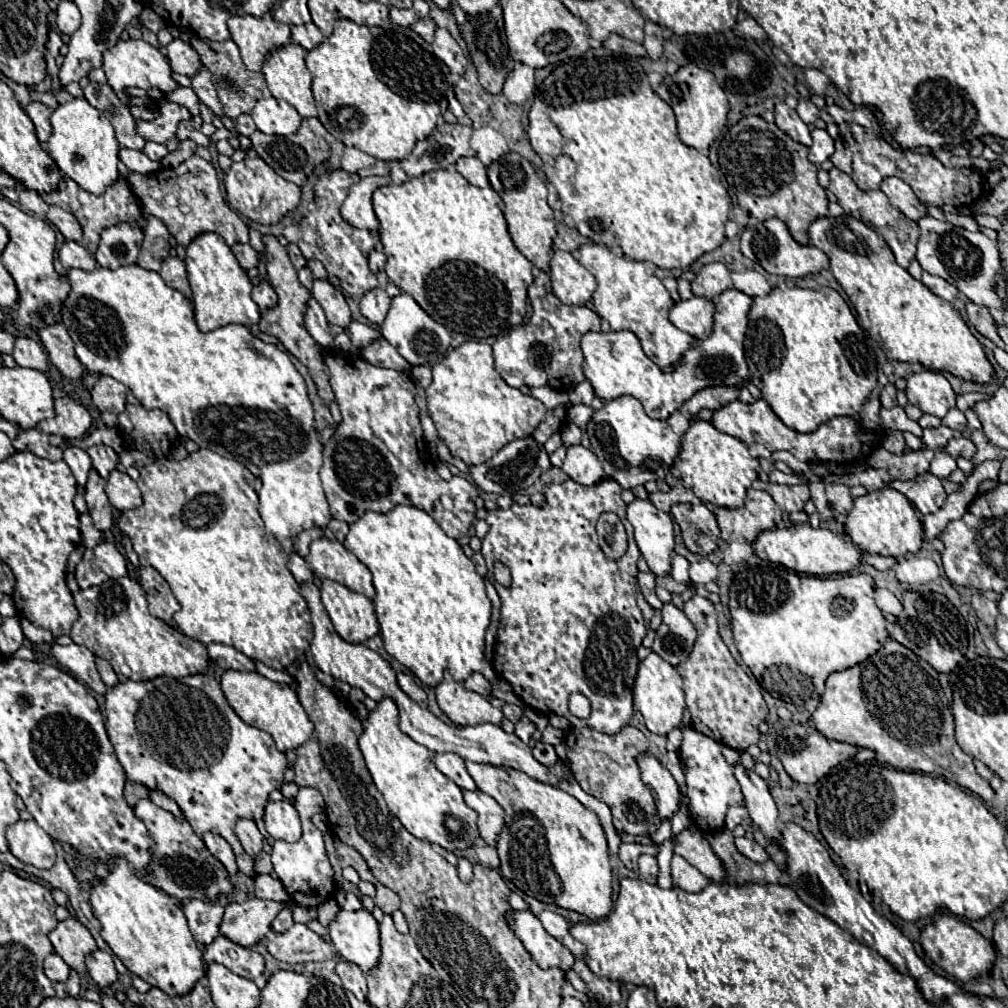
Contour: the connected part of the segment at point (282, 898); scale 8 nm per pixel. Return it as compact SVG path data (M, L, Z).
M259 874L254 881L255 896L257 898L269 899L283 903L289 900L290 896L279 879L272 878L270 875Z

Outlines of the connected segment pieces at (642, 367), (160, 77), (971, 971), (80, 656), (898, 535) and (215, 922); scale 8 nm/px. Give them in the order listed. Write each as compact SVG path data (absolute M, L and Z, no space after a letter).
M727 289L721 293L719 301L715 303L715 327L711 337L707 337L705 341L697 341L695 347L691 347L681 363L677 365L677 369L673 373L663 373L641 349L639 339L631 333L631 331L589 331L581 337L581 351L583 351L583 373L587 377L587 381L591 383L595 395L599 399L615 399L621 395L631 395L637 401L641 401L645 413L651 419L667 419L675 409L679 409L687 399L691 399L693 393L697 393L699 389L711 387L711 385L743 385L743 381L749 379L749 369L745 363L745 355L743 355L743 339L745 339L745 329L747 329L747 313L751 309L753 299L745 293L741 293L739 289Z
M119 39L119 43L115 43L115 47L103 51L103 65L101 69L107 75L107 83L117 91L117 96L123 99L125 103L130 105L130 100L123 89L131 89L131 87L139 87L139 89L151 89L157 87L163 93L169 93L173 89L177 89L179 85L171 79L171 67L167 63L167 59L159 53L159 49L151 47L149 43L145 43L143 39Z
M941 915L937 921L925 925L921 929L919 943L925 951L925 955L937 967L941 967L945 973L953 975L955 979L959 979L963 983L987 973L993 967L993 961L995 961L993 945L981 933L977 933L971 925L963 923L961 919L957 919L953 915Z
M77 643L71 645L51 645L51 657L57 659L57 663L61 667L65 667L67 671L71 671L79 681L87 683L95 693L105 693L107 687L101 681L97 667L95 667L95 655Z
M883 487L863 497L857 497L855 507L847 515L845 531L861 551L877 555L901 557L905 553L917 553L923 543L923 527L915 507L903 493L891 487Z
M221 897L215 905L199 899L187 901L181 905L181 911L187 919L191 935L199 945L209 945L219 935L219 923L221 923L225 905L227 905L225 897Z

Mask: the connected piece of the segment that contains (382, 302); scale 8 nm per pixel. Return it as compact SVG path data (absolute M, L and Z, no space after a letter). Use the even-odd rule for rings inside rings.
M375 287L371 291L367 291L361 301L359 301L359 309L361 313L371 321L371 323L377 323L381 325L387 311L389 311L389 305L391 305L391 297L381 289L381 287Z

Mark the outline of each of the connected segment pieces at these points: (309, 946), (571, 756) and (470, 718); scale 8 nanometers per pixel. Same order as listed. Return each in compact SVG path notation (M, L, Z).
M293 923L285 933L269 929L265 935L265 947L275 959L289 965L303 965L309 961L325 961L335 957L333 945L325 943L303 923Z
M627 725L621 733L611 737L591 727L571 729L565 735L565 749L573 777L585 793L609 805L613 813L613 827L617 831L625 831L629 835L651 835L657 831L661 819L657 817L653 795L641 781L641 771L637 765L637 757L649 751L649 743L637 727Z
M449 673L435 687L435 697L441 711L457 725L477 725L477 723L499 725L503 721L501 709L495 709L483 695L467 691Z

